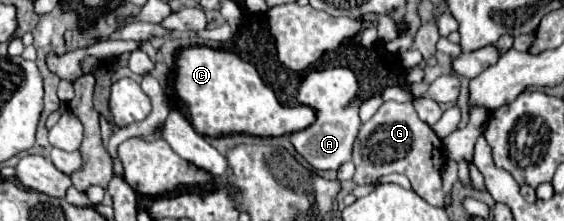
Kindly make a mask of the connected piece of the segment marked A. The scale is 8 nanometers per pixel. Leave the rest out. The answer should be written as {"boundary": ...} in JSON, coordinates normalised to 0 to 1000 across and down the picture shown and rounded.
{"boundary":[[[594,303],[583,317],[548,326],[527,398],[527,452],[541,480],[559,489],[560,543],[543,584],[514,611],[514,638],[551,751],[562,769],[598,769],[605,742],[622,724],[626,643],[640,579],[637,489],[622,466],[633,439],[637,371],[619,308]]]}

